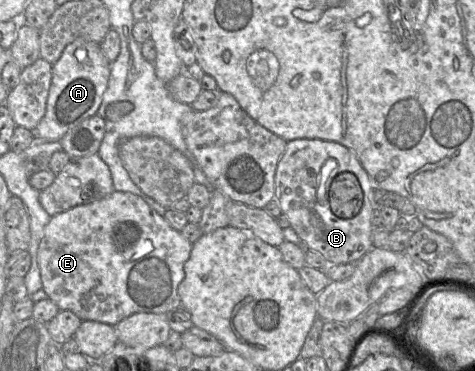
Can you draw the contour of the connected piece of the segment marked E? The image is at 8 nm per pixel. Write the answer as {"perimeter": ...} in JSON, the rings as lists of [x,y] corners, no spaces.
{"perimeter":[[[114,190],[101,200],[51,217],[37,251],[42,289],[60,310],[72,311],[82,321],[114,326],[134,313],[167,313],[181,305],[178,287],[185,276],[184,264],[192,244],[142,197]]]}

